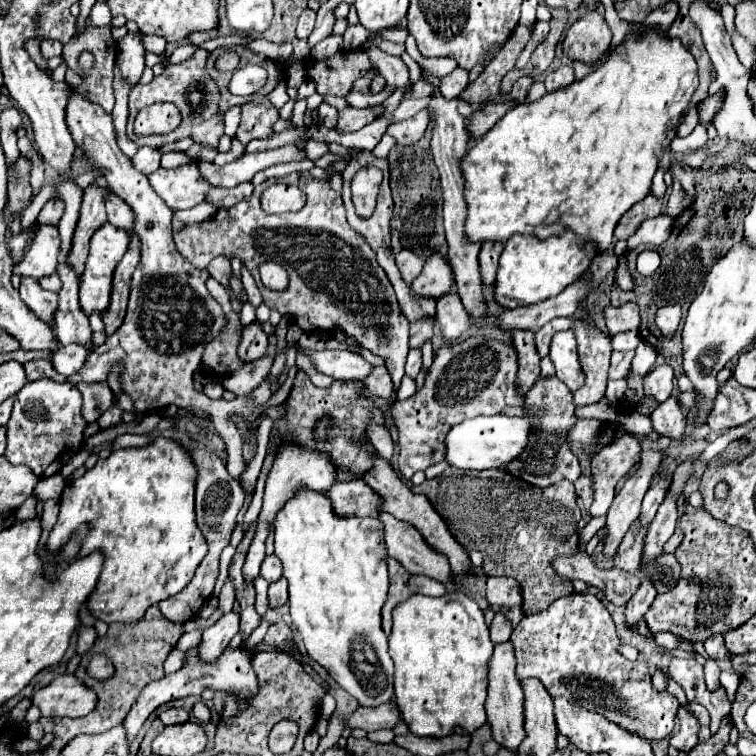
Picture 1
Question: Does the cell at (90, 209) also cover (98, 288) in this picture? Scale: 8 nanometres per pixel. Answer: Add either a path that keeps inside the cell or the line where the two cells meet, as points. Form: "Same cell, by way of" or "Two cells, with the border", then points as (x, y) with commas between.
Two cells, with the border (79, 279), (80, 275), (83, 275), (84, 267), (86, 267), (91, 238), (108, 221)

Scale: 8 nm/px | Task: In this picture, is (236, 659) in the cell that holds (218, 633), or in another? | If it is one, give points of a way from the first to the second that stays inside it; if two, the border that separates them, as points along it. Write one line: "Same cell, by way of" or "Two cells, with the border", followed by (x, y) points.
Two cells, with the border (197, 647), (199, 653), (199, 660), (204, 663), (216, 662), (216, 659), (219, 659), (219, 656), (223, 654), (223, 652), (226, 649), (228, 649)

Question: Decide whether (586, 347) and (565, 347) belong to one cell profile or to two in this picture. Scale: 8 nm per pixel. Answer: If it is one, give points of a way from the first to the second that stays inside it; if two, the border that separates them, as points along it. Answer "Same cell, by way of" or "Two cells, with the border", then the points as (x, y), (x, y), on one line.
Two cells, with the border (572, 329), (575, 333), (579, 362), (581, 368), (583, 369), (583, 374), (585, 377), (584, 386), (581, 386), (576, 392), (573, 393)

